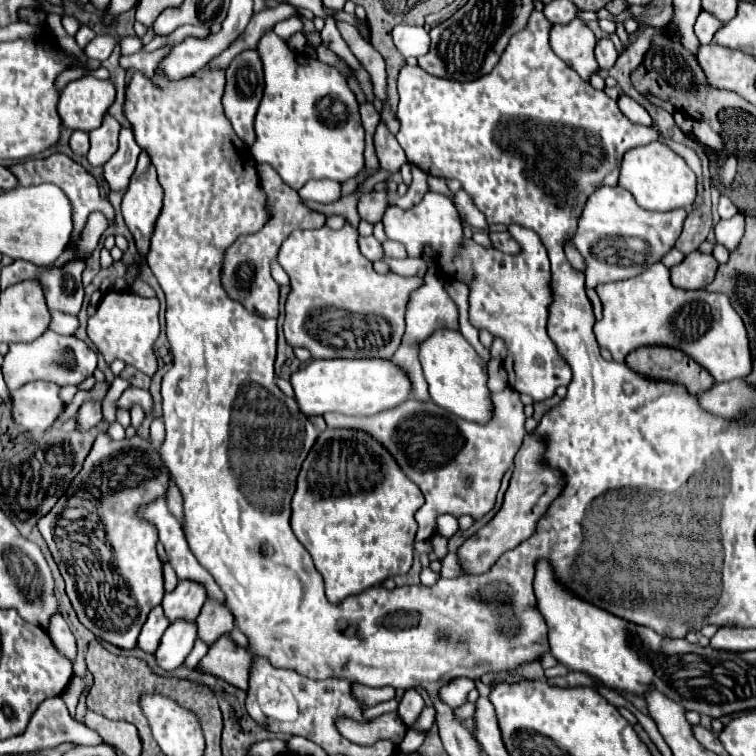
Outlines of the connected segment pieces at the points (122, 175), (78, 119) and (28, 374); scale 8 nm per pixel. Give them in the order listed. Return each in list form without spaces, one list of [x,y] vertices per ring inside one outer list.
[[[123,127],[119,133],[119,149],[105,163],[105,179],[113,191],[125,189],[129,185],[129,177],[135,171],[139,153],[141,147],[137,145],[133,131],[129,127]]]
[[[83,77],[71,81],[59,97],[59,117],[63,127],[91,131],[101,125],[103,113],[115,99],[115,87],[111,81],[95,77]]]
[[[47,329],[41,337],[37,337],[31,343],[11,343],[1,369],[7,387],[13,391],[23,387],[25,383],[39,379],[53,381],[57,385],[79,385],[81,381],[93,375],[95,367],[97,367],[97,353],[91,351],[87,343],[83,343],[75,335],[59,335]]]

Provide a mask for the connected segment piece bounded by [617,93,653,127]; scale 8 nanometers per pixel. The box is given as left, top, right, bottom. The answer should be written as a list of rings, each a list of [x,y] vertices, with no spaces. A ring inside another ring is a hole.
[[[621,93],[621,97],[617,99],[617,103],[619,103],[619,109],[625,113],[625,117],[631,119],[631,123],[639,123],[639,125],[647,125],[647,127],[653,123],[651,117],[649,117],[649,113],[635,99],[631,99],[629,95]]]

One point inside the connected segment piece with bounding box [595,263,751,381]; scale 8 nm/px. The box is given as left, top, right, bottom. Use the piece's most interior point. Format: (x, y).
(647, 310)

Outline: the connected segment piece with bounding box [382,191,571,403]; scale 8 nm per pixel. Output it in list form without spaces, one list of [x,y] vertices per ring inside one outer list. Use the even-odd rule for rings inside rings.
[[[429,191],[417,207],[407,211],[397,206],[388,207],[382,223],[387,239],[405,245],[409,257],[421,257],[425,247],[429,247],[435,253],[441,277],[461,281],[469,287],[469,323],[479,331],[487,329],[479,333],[487,349],[491,349],[493,337],[505,341],[507,357],[503,367],[509,375],[511,389],[541,403],[551,399],[559,385],[571,381],[571,367],[561,359],[545,331],[547,307],[551,303],[549,257],[537,233],[517,224],[508,226],[508,232],[521,245],[517,255],[505,255],[495,249],[485,249],[475,241],[465,241],[463,223],[455,205],[433,191]]]

